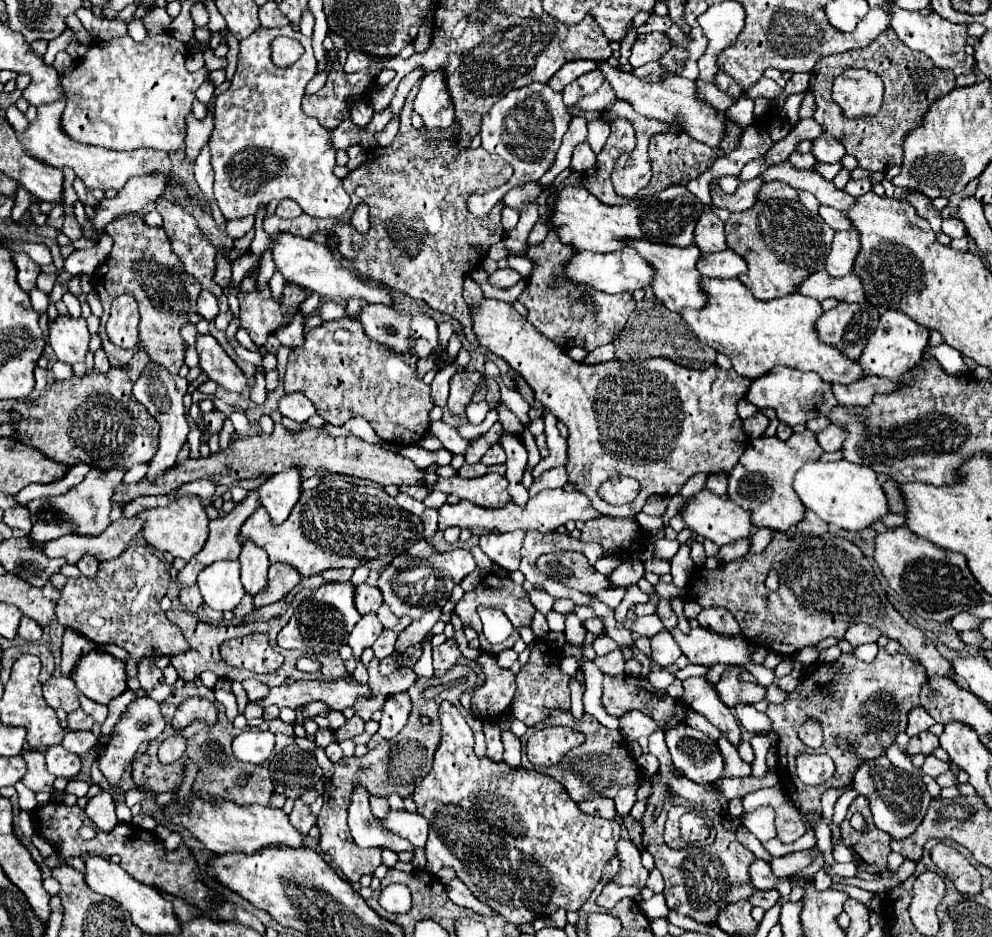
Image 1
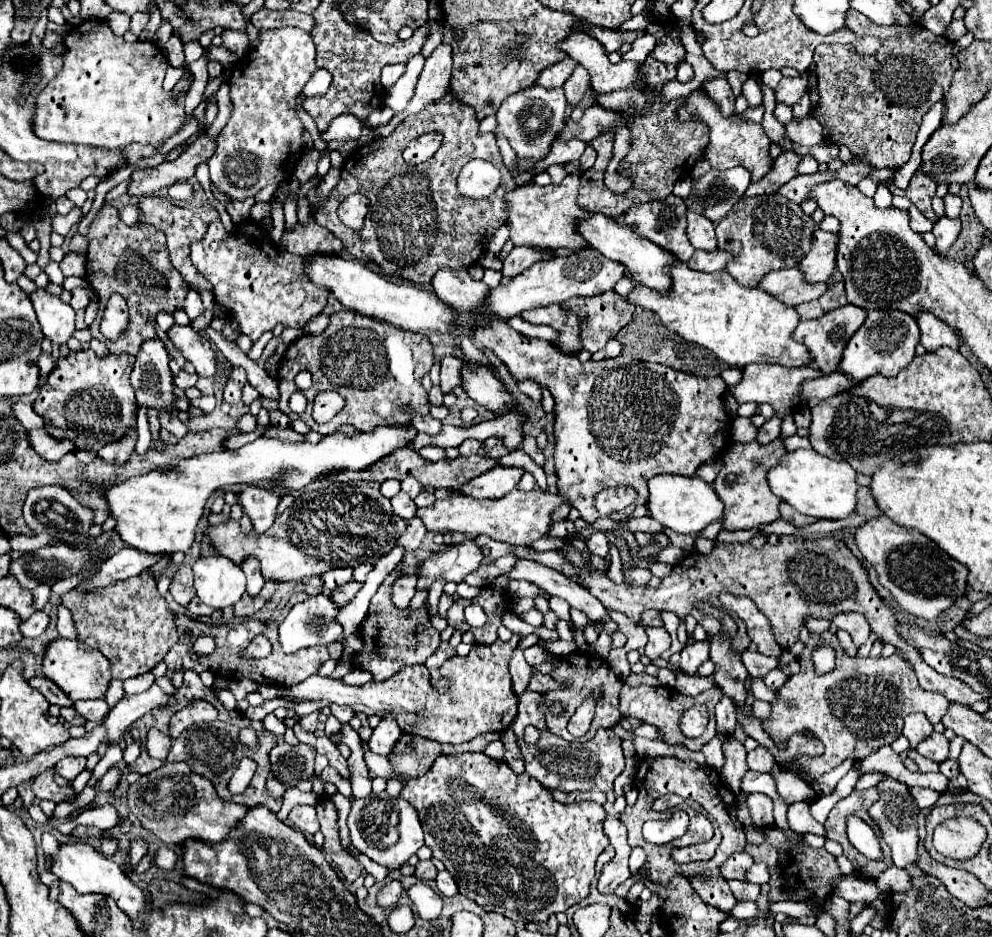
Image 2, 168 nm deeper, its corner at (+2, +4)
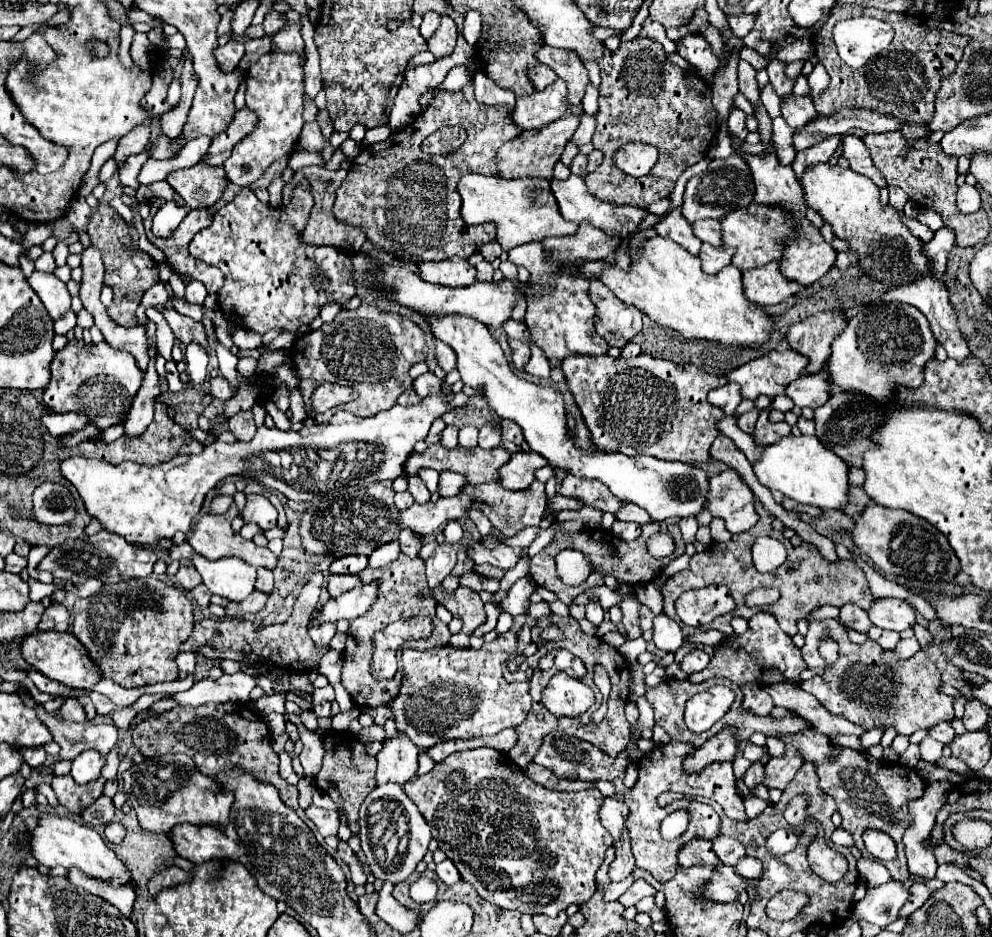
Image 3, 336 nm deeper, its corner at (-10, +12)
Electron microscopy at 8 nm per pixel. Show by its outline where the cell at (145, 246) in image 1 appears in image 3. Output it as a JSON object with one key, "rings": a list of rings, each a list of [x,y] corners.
{"rings":[[[101,202],[97,206],[95,214],[89,220],[87,234],[91,238],[91,244],[99,246],[99,250],[103,252],[105,284],[111,286],[113,292],[115,292],[113,304],[107,308],[111,320],[115,324],[119,324],[119,326],[125,326],[125,328],[137,326],[137,312],[135,310],[137,310],[137,306],[141,302],[141,296],[145,294],[147,288],[151,288],[153,284],[159,282],[159,266],[157,266],[157,262],[147,252],[143,252],[137,246],[133,246],[133,238],[129,234],[129,224],[109,204]]]}

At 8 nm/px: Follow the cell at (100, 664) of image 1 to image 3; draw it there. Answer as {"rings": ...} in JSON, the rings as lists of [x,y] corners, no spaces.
{"rings":[[[35,632],[21,642],[23,658],[33,664],[41,674],[51,680],[57,680],[69,688],[93,688],[99,680],[99,666],[91,662],[85,646],[71,632]]]}

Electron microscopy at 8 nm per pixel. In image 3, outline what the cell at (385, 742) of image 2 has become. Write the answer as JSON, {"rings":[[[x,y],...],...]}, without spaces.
{"rings":[[[397,732],[395,738],[385,740],[381,752],[377,754],[377,784],[405,784],[411,780],[417,770],[417,754],[419,748],[403,732]]]}

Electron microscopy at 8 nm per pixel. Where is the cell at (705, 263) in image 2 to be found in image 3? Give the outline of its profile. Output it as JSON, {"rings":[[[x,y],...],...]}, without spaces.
{"rings":[[[703,244],[701,252],[699,252],[699,258],[701,258],[701,264],[703,264],[701,268],[707,274],[715,274],[717,270],[731,264],[731,256],[733,256],[733,250],[727,250],[725,246],[715,248],[711,244]]]}

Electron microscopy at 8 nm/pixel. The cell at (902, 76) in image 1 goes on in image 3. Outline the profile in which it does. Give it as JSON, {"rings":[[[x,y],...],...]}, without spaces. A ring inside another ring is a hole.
{"rings":[[[835,4],[829,20],[815,34],[815,56],[827,68],[831,76],[831,84],[825,92],[813,98],[819,114],[831,114],[845,108],[867,108],[877,114],[893,116],[901,124],[901,134],[905,142],[917,142],[919,138],[927,138],[931,130],[927,128],[933,112],[935,112],[935,94],[941,86],[941,80],[947,74],[953,74],[965,48],[967,40],[955,32],[947,30],[931,30],[923,14],[897,14],[897,12],[881,12],[875,8],[863,8],[856,4]],[[869,15],[869,17],[887,20],[895,30],[895,40],[887,50],[879,56],[871,58],[863,68],[849,68],[837,54],[837,46],[833,40],[833,24],[843,18]]]}

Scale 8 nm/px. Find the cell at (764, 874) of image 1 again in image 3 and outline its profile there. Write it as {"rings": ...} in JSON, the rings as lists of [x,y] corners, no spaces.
{"rings":[[[717,836],[713,840],[713,850],[723,864],[731,864],[731,866],[737,866],[737,862],[741,858],[745,858],[743,844],[739,840],[733,840],[733,838],[727,838],[727,836]]]}

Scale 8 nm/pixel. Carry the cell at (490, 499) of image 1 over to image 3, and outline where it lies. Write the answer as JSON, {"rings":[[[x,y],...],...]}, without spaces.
{"rings":[[[517,452],[507,466],[499,468],[499,486],[507,490],[525,490],[535,480],[535,470],[545,466],[547,460],[535,452]]]}

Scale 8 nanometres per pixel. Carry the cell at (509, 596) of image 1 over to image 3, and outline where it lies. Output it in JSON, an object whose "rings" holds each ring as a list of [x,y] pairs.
{"rings":[[[459,586],[447,600],[443,600],[443,606],[447,606],[447,610],[463,622],[465,634],[471,634],[487,620],[485,602],[479,598],[477,592],[465,586]]]}

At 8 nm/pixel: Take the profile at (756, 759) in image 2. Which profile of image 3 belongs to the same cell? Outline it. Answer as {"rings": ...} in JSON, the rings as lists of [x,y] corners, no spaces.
{"rings":[[[747,744],[747,746],[745,746],[745,750],[743,750],[743,756],[745,756],[747,760],[755,762],[755,760],[759,760],[759,758],[763,758],[763,756],[769,756],[769,752],[767,752],[767,746]]]}

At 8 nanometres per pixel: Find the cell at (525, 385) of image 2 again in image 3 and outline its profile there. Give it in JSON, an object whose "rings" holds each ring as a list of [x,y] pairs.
{"rings":[[[509,338],[509,346],[513,348],[513,364],[515,364],[515,368],[521,370],[521,372],[525,372],[525,364],[531,358],[529,346],[523,344],[523,342],[519,342],[519,340],[515,340],[515,338]]]}

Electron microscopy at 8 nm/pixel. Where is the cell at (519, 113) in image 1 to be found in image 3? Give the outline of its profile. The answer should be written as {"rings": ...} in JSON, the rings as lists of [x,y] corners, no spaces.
{"rings":[[[557,80],[543,92],[517,98],[513,120],[523,130],[537,130],[539,126],[555,122],[565,112],[567,112],[567,84],[563,80]]]}

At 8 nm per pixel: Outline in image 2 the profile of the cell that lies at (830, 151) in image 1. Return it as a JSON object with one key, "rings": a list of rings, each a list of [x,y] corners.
{"rings":[[[811,114],[809,116],[803,116],[795,122],[795,118],[785,126],[785,132],[787,132],[787,138],[795,144],[801,144],[801,146],[815,146],[823,140],[823,128],[819,124],[817,118],[813,118]]]}

